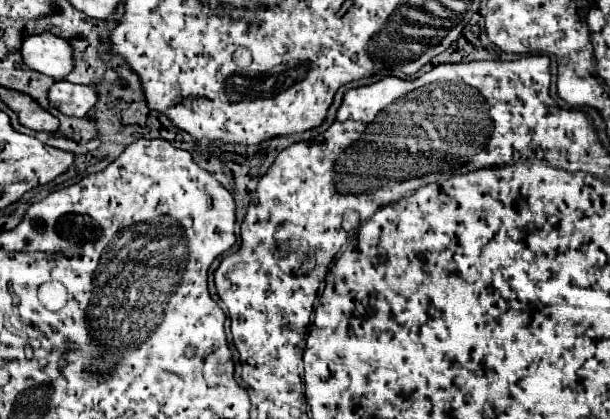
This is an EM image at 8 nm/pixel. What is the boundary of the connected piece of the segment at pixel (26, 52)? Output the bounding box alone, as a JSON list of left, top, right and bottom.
[22,33,74,79]

